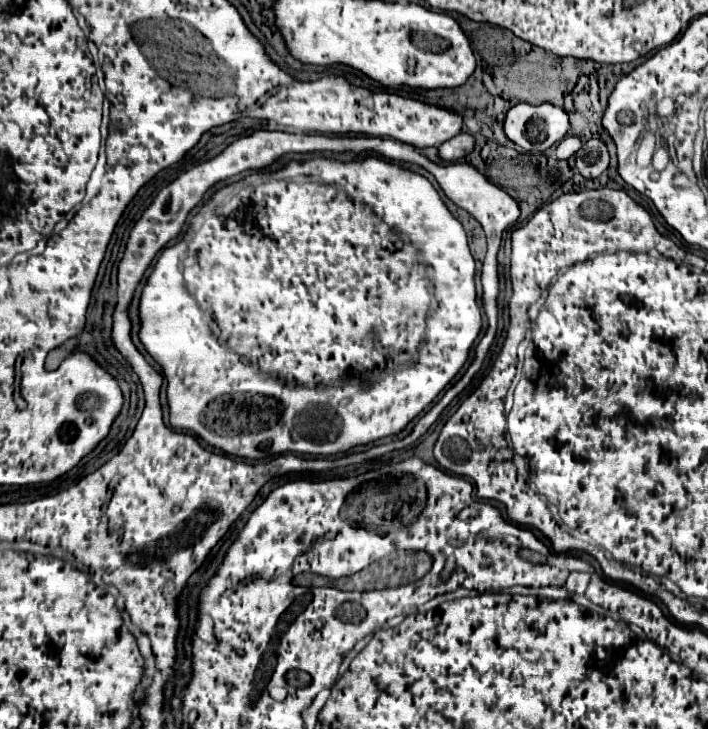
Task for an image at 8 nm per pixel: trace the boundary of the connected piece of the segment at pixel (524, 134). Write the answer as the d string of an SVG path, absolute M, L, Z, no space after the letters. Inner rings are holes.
M518 103L506 113L504 131L524 151L544 153L570 133L570 119L562 107L552 103Z

